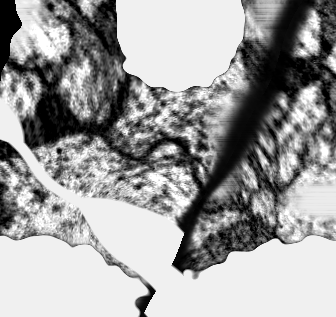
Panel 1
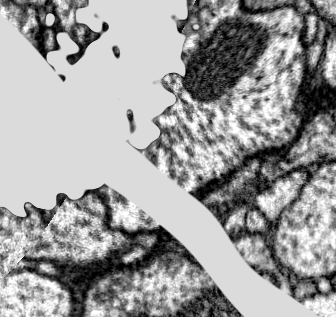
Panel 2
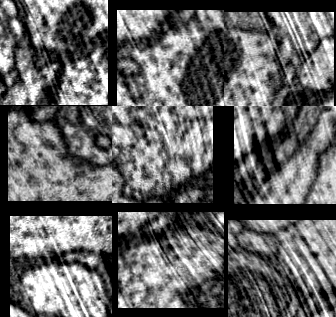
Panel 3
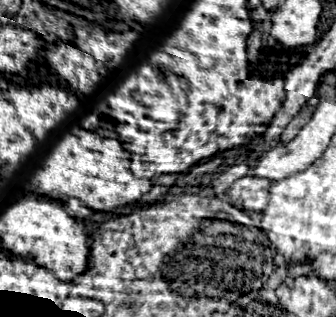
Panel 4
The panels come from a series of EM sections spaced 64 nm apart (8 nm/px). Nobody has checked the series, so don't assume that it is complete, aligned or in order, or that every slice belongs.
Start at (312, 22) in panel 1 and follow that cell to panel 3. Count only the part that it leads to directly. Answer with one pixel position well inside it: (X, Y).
(319, 70)

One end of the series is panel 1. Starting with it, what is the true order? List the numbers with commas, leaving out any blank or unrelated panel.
1, 4, 3, 2

